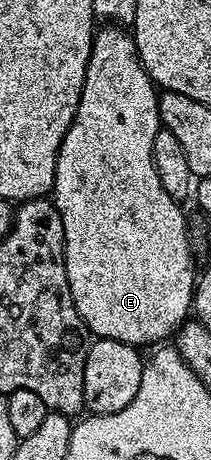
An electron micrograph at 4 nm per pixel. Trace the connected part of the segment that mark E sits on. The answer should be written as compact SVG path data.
M109 23L101 28L98 28L96 32L94 32L93 46L91 47L89 62L85 68L85 82L83 83L83 91L81 92L81 98L79 99L77 114L71 123L71 127L67 131L67 135L63 139L61 150L57 156L57 166L55 167L55 179L53 180L53 188L51 190L51 200L53 202L53 206L55 206L55 208L59 211L59 215L63 219L63 235L65 236L65 266L67 267L67 283L71 287L71 299L73 300L73 306L79 311L81 318L85 320L85 326L89 329L90 334L92 334L92 336L97 339L106 337L107 339L115 339L119 343L127 343L128 345L136 345L138 347L144 347L144 345L153 344L153 346L156 346L158 343L161 343L156 343L156 341L161 341L164 339L164 337L172 338L174 334L176 334L177 330L185 324L193 308L195 269L193 273L193 249L191 246L189 246L189 225L187 222L185 222L185 213L183 210L181 210L182 206L175 199L171 199L171 195L167 195L167 191L163 191L163 187L159 183L159 175L155 171L155 167L152 164L153 156L151 155L151 147L155 147L155 135L157 134L158 129L162 128L159 107L157 106L157 98L159 93L155 88L152 79L150 79L147 75L147 71L143 66L141 66L141 60L137 54L135 43L133 42L133 34L128 28L122 27L117 23Z

